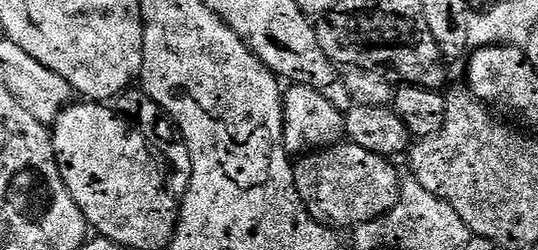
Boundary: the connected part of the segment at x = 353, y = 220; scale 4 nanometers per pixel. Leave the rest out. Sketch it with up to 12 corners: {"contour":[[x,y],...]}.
{"contour":[[341,142],[295,161],[304,209],[327,228],[386,216],[402,176]]}

